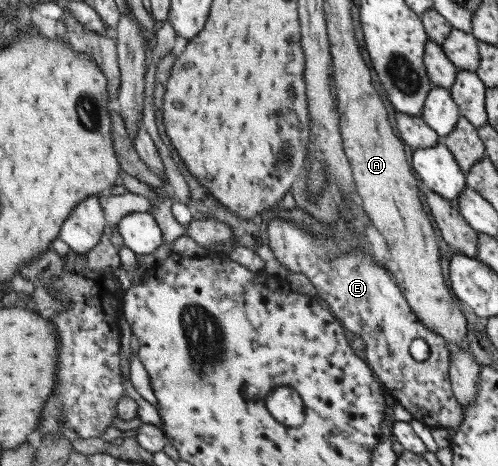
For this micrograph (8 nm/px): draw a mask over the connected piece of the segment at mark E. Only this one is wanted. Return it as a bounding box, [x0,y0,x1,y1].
[265,217,462,431]

